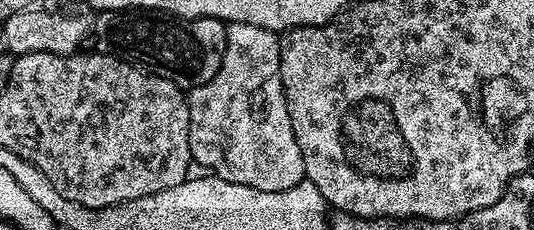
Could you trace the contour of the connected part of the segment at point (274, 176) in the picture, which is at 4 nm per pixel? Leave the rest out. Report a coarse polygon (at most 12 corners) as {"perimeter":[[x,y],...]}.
{"perimeter":[[226,25],[188,91],[196,165],[283,192],[306,181],[281,38]]}

